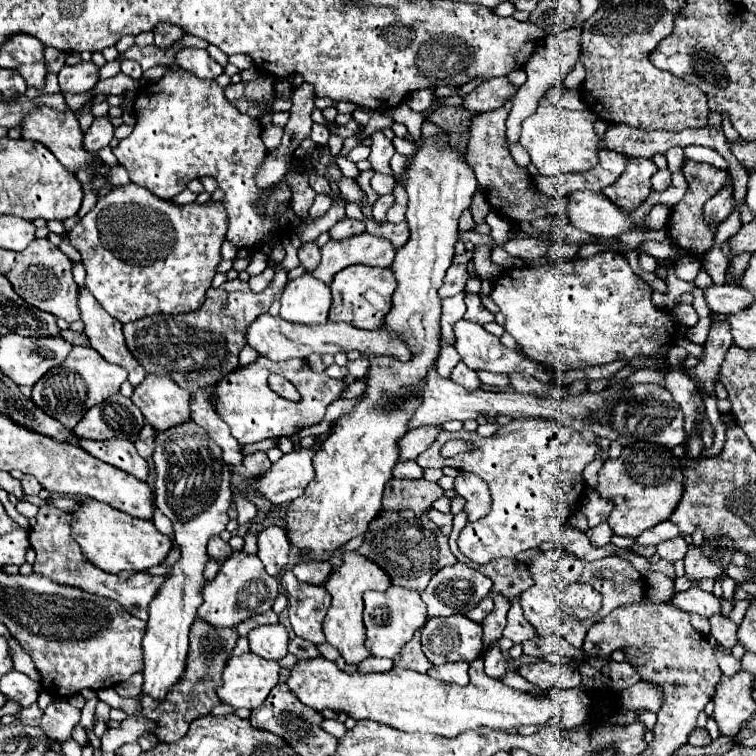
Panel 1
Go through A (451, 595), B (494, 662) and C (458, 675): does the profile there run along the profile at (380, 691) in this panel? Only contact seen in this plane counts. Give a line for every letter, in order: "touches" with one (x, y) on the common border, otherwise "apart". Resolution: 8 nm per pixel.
A: apart
B: touches (485, 672)
C: touches (452, 682)

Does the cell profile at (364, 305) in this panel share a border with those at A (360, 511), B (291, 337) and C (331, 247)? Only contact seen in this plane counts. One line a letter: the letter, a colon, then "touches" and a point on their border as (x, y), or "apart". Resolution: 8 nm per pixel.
A: touches (391, 296)
B: touches (352, 325)
C: touches (357, 264)

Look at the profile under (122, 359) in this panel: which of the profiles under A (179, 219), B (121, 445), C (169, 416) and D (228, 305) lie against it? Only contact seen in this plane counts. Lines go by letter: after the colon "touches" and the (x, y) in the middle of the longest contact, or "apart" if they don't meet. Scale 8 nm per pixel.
A: touches (103, 306)
B: apart
C: touches (142, 381)
D: touches (131, 352)

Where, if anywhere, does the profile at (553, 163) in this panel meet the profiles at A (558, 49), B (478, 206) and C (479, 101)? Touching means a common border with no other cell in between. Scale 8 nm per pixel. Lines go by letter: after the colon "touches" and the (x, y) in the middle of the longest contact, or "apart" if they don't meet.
A: touches (525, 118)
B: apart
C: apart

